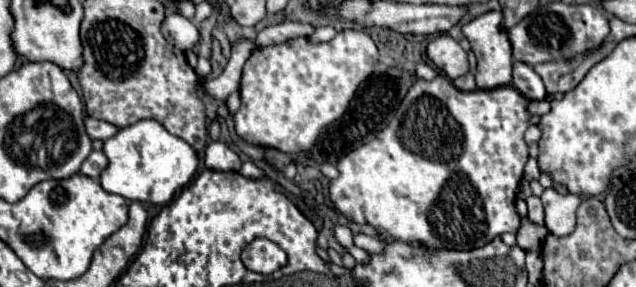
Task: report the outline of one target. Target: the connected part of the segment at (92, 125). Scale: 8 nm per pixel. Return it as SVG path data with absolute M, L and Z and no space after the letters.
M85 117L85 131L89 133L91 139L109 139L113 137L119 129L111 123L105 123L105 121L99 121L99 119L93 119L93 117Z

